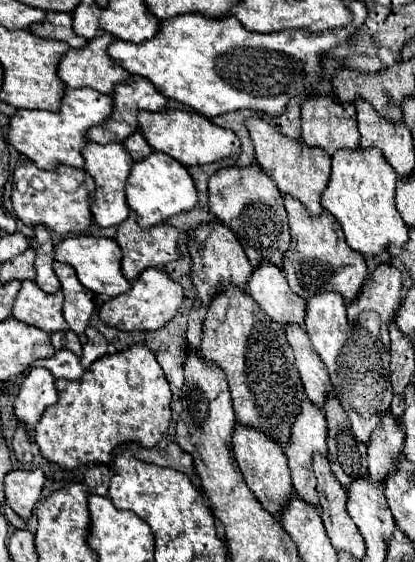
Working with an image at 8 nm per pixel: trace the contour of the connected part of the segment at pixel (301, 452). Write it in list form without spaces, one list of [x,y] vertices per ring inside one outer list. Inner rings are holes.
[[[309,399],[303,401],[301,411],[297,415],[297,421],[293,423],[293,433],[291,433],[291,441],[285,447],[285,455],[289,459],[289,469],[291,469],[291,477],[293,477],[293,487],[297,491],[297,497],[303,499],[309,505],[319,505],[319,497],[317,497],[317,489],[315,489],[315,477],[311,473],[311,465],[313,465],[313,455],[319,453],[323,457],[327,457],[327,419],[323,415],[323,411],[317,405],[311,405]]]

